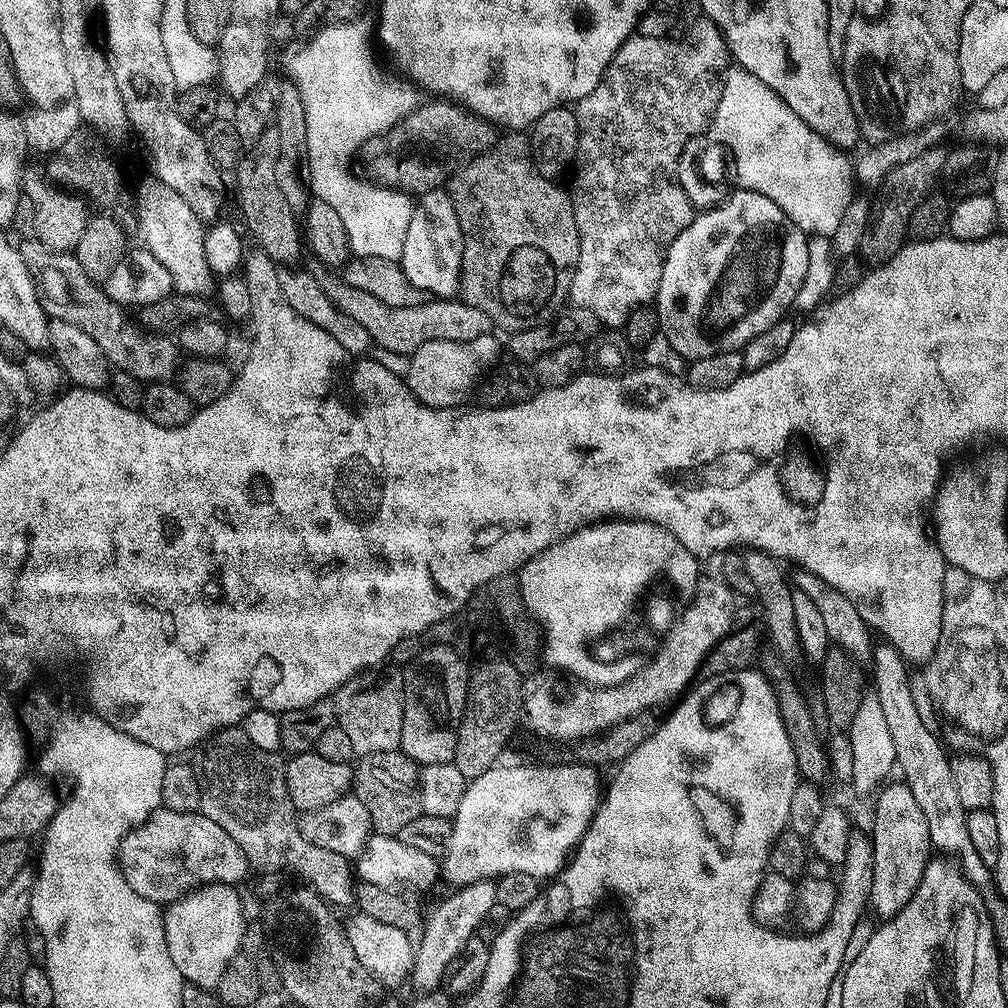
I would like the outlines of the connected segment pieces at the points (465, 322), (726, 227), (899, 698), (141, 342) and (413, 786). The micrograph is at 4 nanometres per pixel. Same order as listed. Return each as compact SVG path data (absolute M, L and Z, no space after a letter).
M338 278L325 279L323 286L338 310L342 310L342 314L350 314L354 322L365 328L376 348L385 348L394 354L411 357L418 346L426 346L426 342L470 342L489 335L494 328L489 316L460 298L428 298L414 306L386 306L384 302L378 302L378 298L362 294Z
M736 190L736 193L729 195L724 203L699 214L693 215L690 226L674 238L674 242L668 248L668 253L662 266L662 276L658 282L658 290L654 301L654 309L659 324L659 335L670 342L686 362L697 360L698 358L710 358L710 354L726 354L727 352L739 352L750 342L750 338L762 334L762 330L767 330L769 326L774 326L774 322L785 319L789 315L790 309L796 303L798 286L802 286L802 278L806 278L806 254L808 253L809 237L800 227L783 212L770 198L766 198L757 192L745 192Z
M880 642L880 645L873 647L870 652L870 661L872 660L872 672L870 668L870 684L874 687L874 695L878 698L878 706L882 706L882 714L886 717L886 726L890 730L890 739L894 741L894 754L896 755L896 768L904 771L902 776L903 783L908 785L910 794L914 794L922 815L926 818L926 827L930 829L930 838L932 839L933 849L939 850L941 853L947 854L955 859L956 863L964 869L964 877L966 877L975 888L981 890L991 889L994 884L993 869L987 868L982 862L982 858L978 858L978 850L974 850L974 846L970 843L970 834L966 831L966 818L968 812L962 806L962 802L958 799L958 789L954 786L954 778L950 774L950 756L944 753L940 746L941 739L934 734L930 734L929 730L921 723L918 710L914 706L914 694L912 693L913 681L908 680L909 665L900 657L898 650L893 644Z
M43 246L37 249L28 260L28 269L36 284L40 305L51 319L71 322L86 330L86 334L98 342L113 369L132 375L139 382L168 382L177 375L182 352L171 335L149 331L123 304L111 300L103 287L82 270L72 252L52 252Z
M383 752L363 757L354 768L354 794L370 814L373 833L399 836L402 826L422 814L418 765L405 752Z

